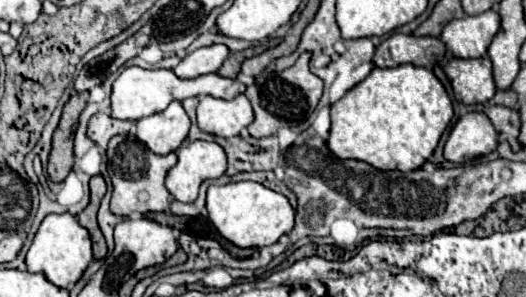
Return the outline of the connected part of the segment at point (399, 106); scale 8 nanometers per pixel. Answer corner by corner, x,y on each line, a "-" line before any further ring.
398,65
392,69
374,67
364,81
360,81
340,101
332,105
330,115
332,115
332,127
330,127
328,149
338,159
358,159
380,171
392,171
392,169
414,171
420,169
432,157
440,141
440,135
448,127
454,111
446,89
430,69
414,65

